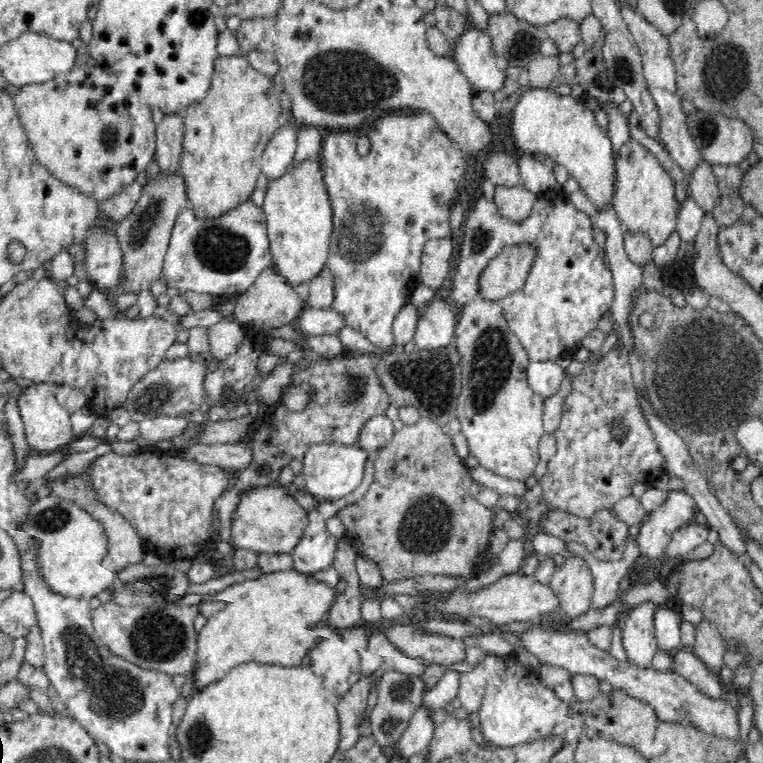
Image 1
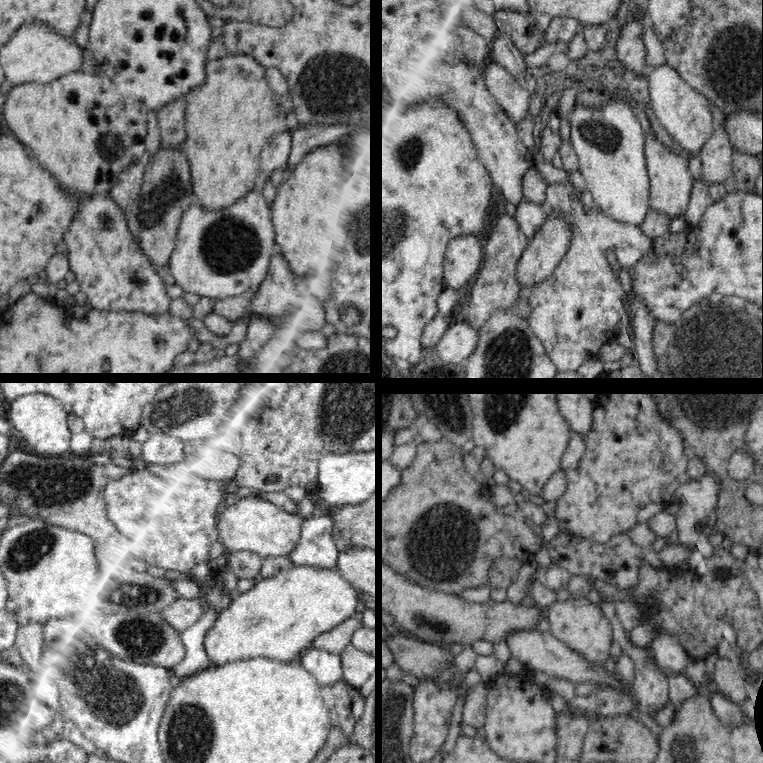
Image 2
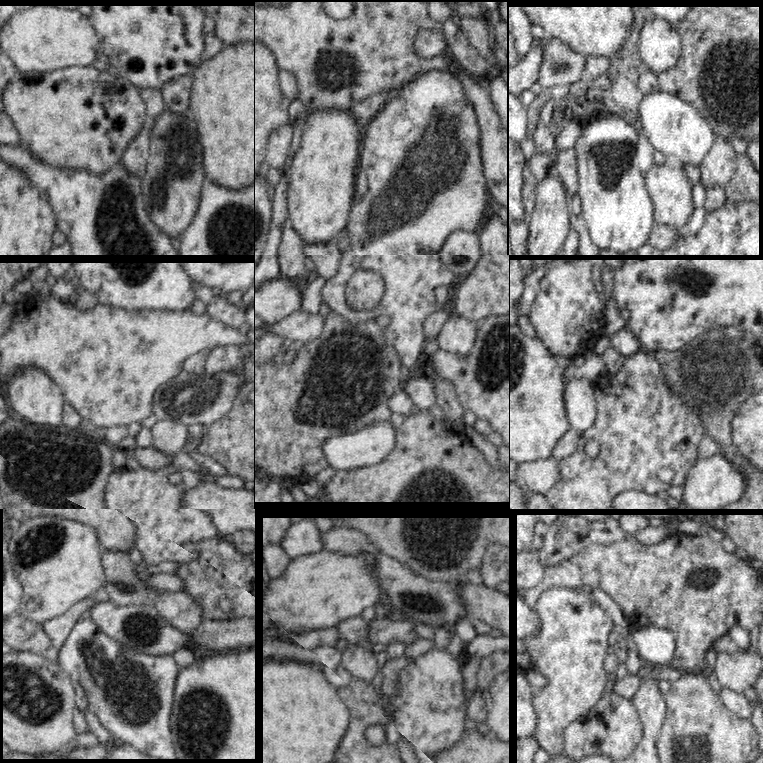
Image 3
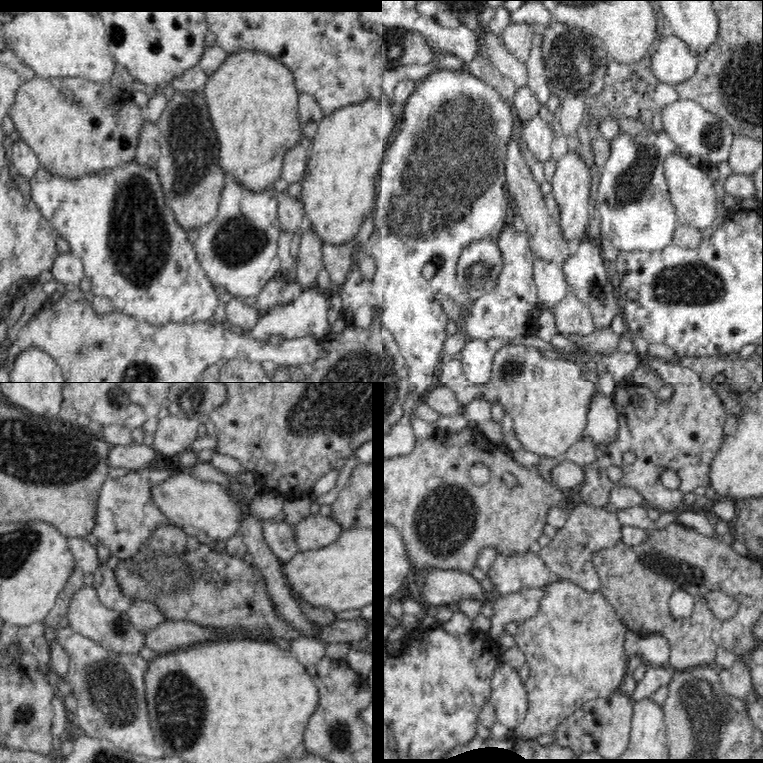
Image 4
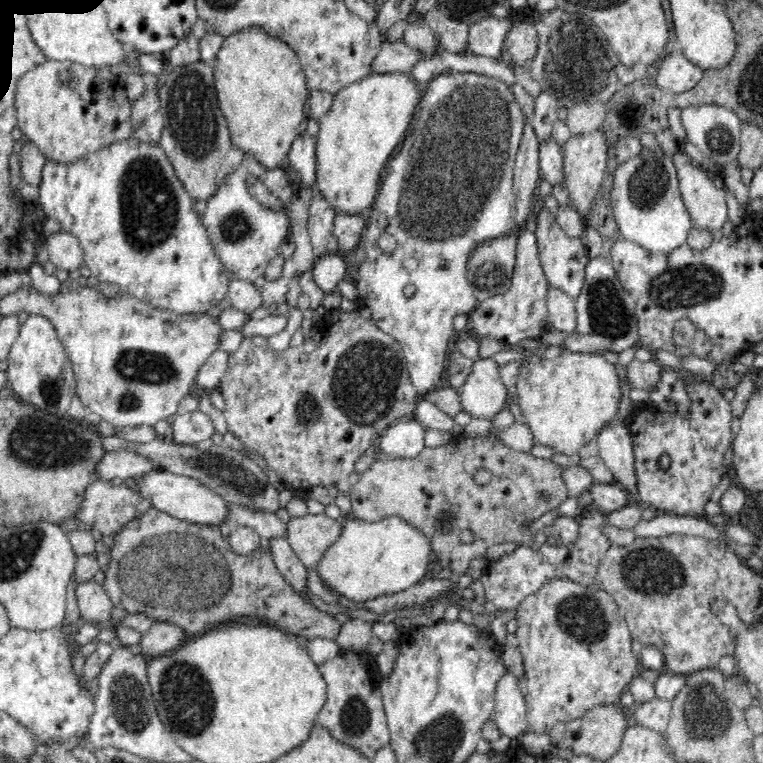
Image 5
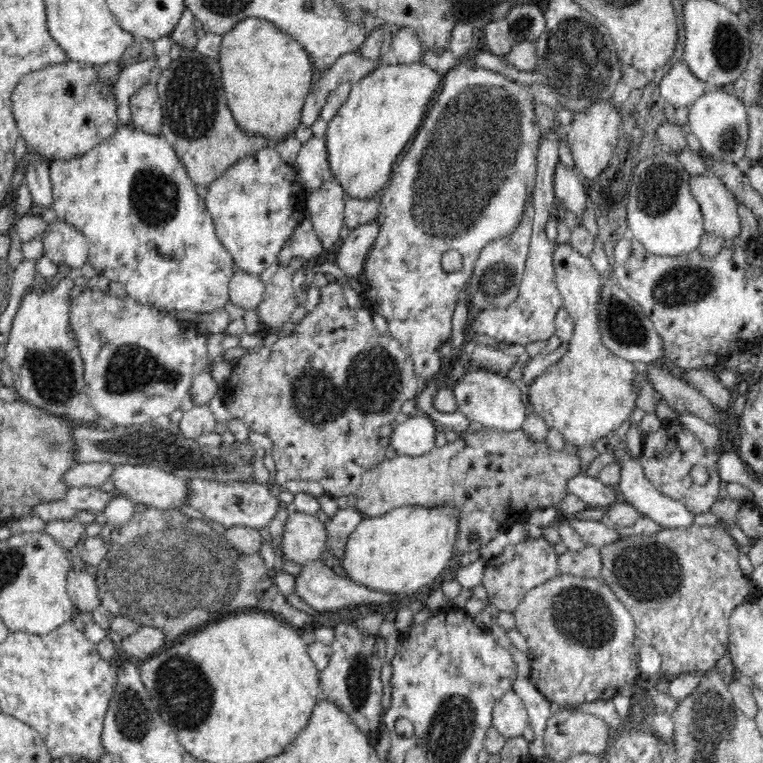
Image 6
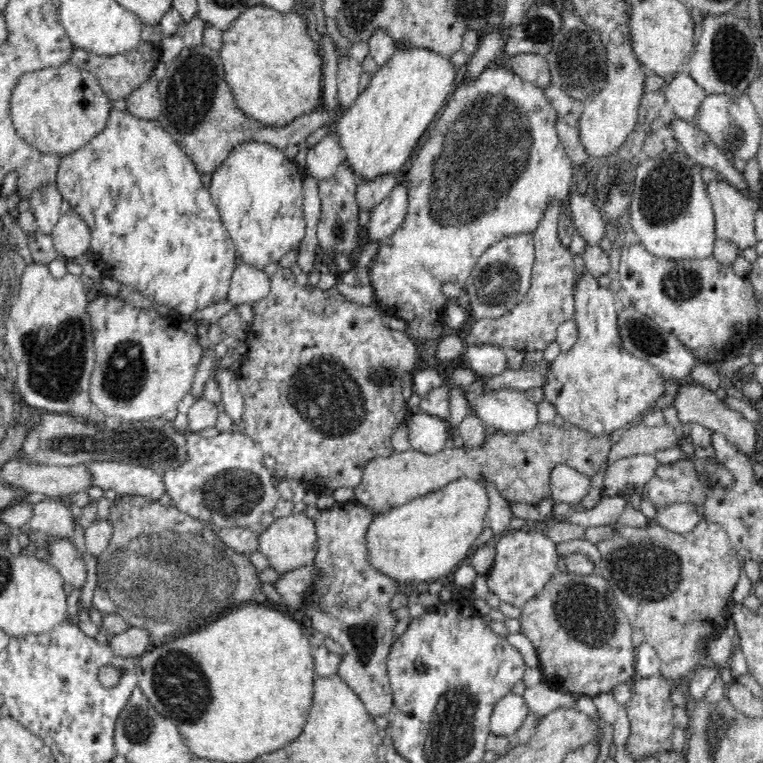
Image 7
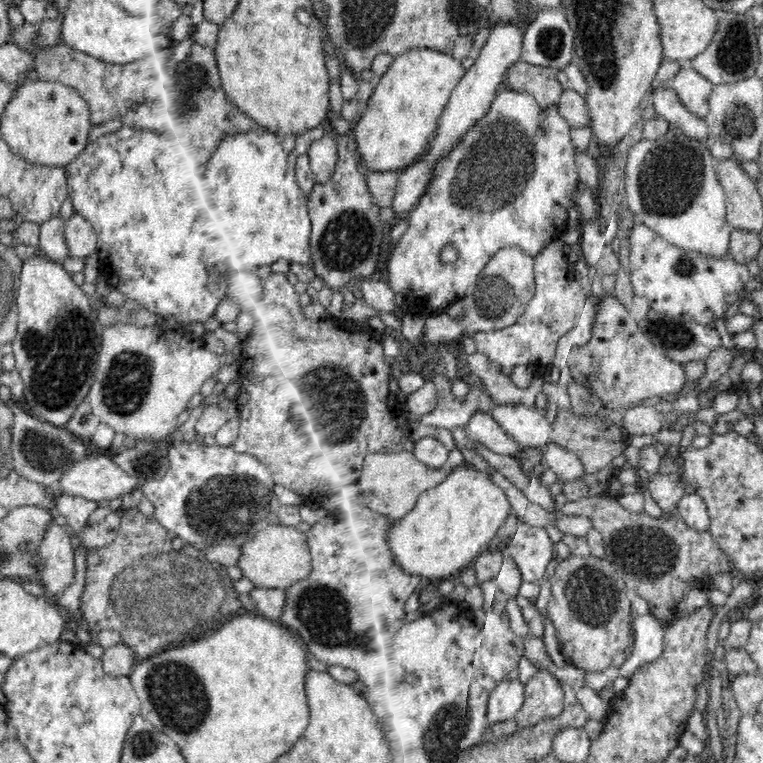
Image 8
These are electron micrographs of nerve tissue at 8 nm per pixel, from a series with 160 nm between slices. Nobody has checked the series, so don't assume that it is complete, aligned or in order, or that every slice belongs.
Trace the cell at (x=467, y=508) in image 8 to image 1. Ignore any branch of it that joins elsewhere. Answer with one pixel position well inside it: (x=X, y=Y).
(x=278, y=624)

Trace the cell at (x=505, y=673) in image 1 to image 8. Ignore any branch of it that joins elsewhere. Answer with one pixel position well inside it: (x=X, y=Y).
(x=505, y=703)

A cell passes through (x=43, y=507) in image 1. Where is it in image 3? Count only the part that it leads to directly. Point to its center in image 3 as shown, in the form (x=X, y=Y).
(x=58, y=561)

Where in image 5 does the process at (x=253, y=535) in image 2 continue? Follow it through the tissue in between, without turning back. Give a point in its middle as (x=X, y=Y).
(x=183, y=497)

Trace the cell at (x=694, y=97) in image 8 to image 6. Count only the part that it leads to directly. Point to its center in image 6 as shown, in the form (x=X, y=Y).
(x=680, y=87)

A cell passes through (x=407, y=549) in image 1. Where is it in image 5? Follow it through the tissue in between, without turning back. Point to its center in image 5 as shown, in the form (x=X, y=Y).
(x=437, y=492)

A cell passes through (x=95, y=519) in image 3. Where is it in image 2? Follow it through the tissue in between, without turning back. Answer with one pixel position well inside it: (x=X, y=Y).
(x=69, y=491)

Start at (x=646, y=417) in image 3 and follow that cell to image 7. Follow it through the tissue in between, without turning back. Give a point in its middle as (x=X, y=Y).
(x=681, y=484)

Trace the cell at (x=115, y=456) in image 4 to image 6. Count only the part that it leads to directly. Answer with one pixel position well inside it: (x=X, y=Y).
(x=84, y=475)

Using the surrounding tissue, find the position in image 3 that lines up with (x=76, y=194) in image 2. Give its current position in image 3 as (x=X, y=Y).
(x=79, y=190)

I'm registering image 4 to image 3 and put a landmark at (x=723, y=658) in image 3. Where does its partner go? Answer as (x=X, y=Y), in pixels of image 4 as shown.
(x=725, y=655)

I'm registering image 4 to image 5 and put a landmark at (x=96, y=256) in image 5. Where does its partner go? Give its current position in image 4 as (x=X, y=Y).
(x=96, y=268)

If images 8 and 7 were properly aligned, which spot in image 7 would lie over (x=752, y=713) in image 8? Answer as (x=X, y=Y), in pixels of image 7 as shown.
(x=751, y=729)

